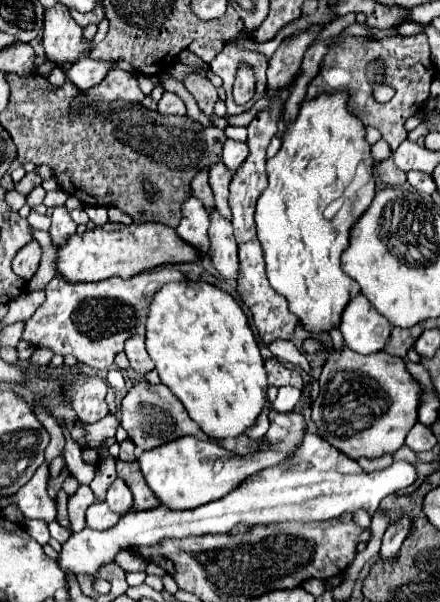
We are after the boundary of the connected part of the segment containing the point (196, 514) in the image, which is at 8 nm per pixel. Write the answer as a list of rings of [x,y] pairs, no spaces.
[[[305,434],[303,444],[295,450],[295,456],[275,468],[265,468],[255,476],[241,482],[235,490],[231,490],[225,498],[215,500],[211,504],[203,504],[203,508],[193,508],[187,512],[175,512],[171,508],[157,506],[153,510],[133,512],[129,510],[113,528],[109,530],[93,530],[85,528],[73,534],[59,554],[59,566],[63,572],[77,574],[93,574],[103,564],[113,562],[115,554],[121,550],[131,550],[139,546],[153,546],[163,538],[185,538],[185,536],[201,536],[201,534],[229,534],[231,528],[239,522],[247,526],[255,524],[277,524],[277,522],[315,522],[315,520],[331,520],[345,512],[355,512],[359,508],[369,510],[371,514],[377,510],[379,502],[387,494],[395,494],[399,490],[409,488],[417,480],[417,468],[411,462],[395,460],[391,466],[379,472],[365,472],[355,460],[343,456],[337,448],[331,448],[327,440],[317,434]]]

